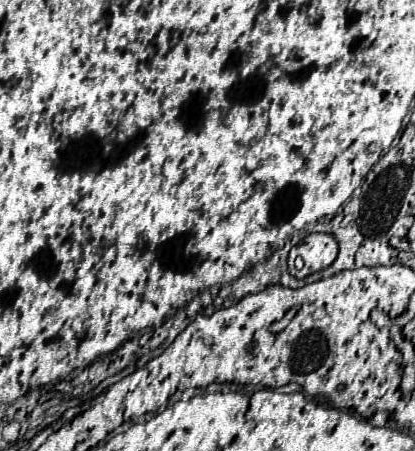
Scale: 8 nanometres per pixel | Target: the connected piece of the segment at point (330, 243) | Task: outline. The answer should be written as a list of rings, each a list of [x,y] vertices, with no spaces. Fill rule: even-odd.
[[[311,233],[307,235],[299,245],[295,245],[289,253],[289,273],[297,279],[303,279],[311,273],[317,273],[325,267],[329,267],[339,253],[337,241],[333,235],[327,233]],[[295,257],[301,257],[305,261],[305,267],[301,271],[295,269],[293,261]]]

